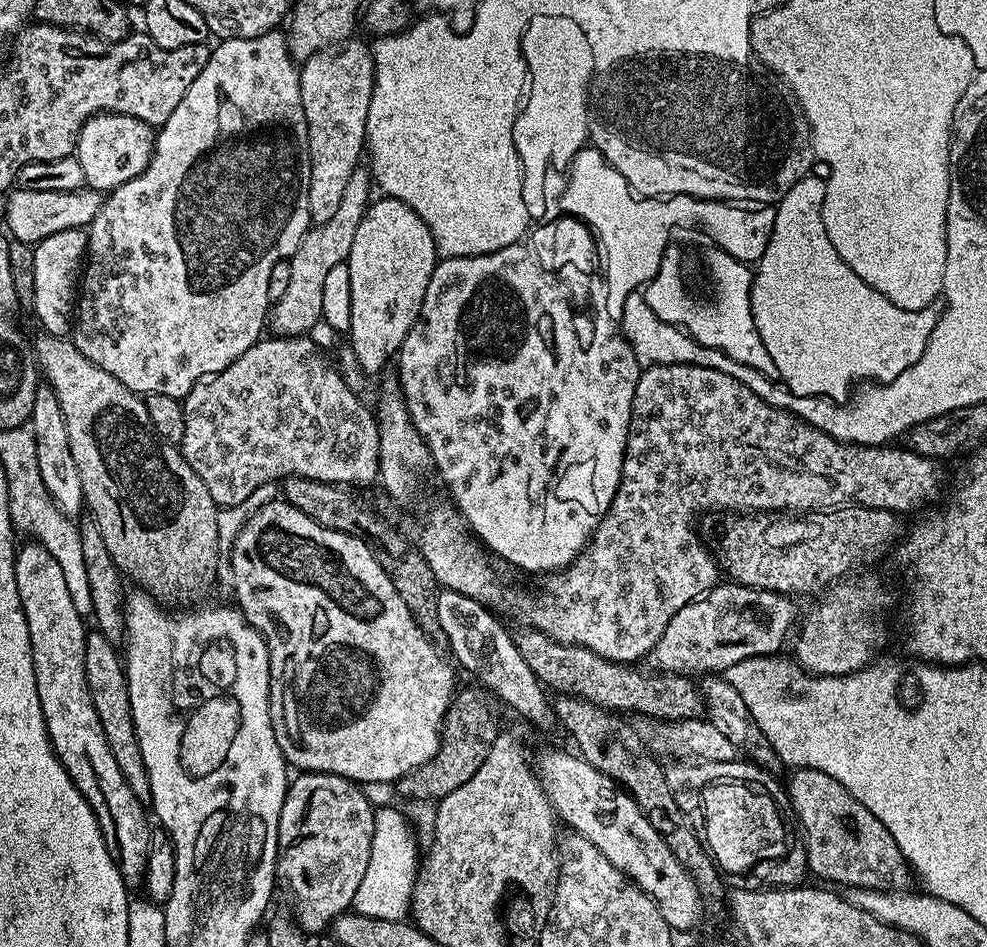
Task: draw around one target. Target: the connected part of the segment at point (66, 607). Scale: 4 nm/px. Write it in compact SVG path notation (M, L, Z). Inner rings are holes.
M24 543L16 550L14 578L18 582L22 614L26 614L34 682L38 686L48 739L52 741L56 759L68 771L82 798L90 802L94 818L98 818L106 850L110 850L110 858L114 858L124 883L139 885L144 878L148 847L152 841L149 813L145 801L138 799L134 790L130 790L130 782L126 782L122 770L118 770L110 742L106 742L106 734L102 731L102 722L98 722L98 710L94 710L94 702L90 698L84 669L88 641L85 617L80 616L74 606L62 567L58 566L50 552L40 543Z

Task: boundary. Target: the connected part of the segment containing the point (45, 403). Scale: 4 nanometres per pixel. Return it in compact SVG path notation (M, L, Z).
M47 386L37 387L30 423L34 430L34 438L37 440L38 469L39 473L42 474L42 481L45 483L46 490L57 507L64 512L65 516L76 518L76 515L82 512L82 509L85 507L82 482L78 478L78 466L74 466L74 454L70 454L70 442L66 434L66 418L62 418L62 406L58 406L58 398L52 388Z

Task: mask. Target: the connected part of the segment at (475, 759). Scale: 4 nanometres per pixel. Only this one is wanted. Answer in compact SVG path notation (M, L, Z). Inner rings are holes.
M468 688L465 692L460 690L455 693L440 730L440 745L434 758L395 781L394 788L399 795L401 792L402 795L409 796L409 801L412 802L438 802L450 794L450 790L458 790L462 782L470 782L470 778L474 778L478 766L486 762L486 754L490 754L498 735L496 716L492 713L491 706L484 701L485 693L480 692Z

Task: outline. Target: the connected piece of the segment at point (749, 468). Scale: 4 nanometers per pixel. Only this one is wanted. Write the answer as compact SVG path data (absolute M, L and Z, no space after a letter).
M650 364L641 371L636 389L634 390L634 402L632 403L632 421L628 427L628 441L624 451L624 461L622 462L622 474L620 475L620 485L616 491L616 497L610 502L608 513L601 519L596 532L577 556L573 564L567 568L560 569L559 572L549 575L548 580L540 588L537 596L531 596L528 592L504 592L502 585L496 581L496 572L492 569L492 564L488 561L489 553L485 551L479 540L470 531L464 515L459 508L451 502L445 502L441 506L440 512L436 512L414 535L416 549L426 558L430 570L434 570L434 578L441 589L449 588L458 594L466 594L466 598L474 598L478 603L487 606L489 609L497 610L501 608L504 612L509 612L516 620L521 620L521 625L529 629L536 629L550 639L557 640L558 643L576 644L578 647L589 648L594 654L598 654L607 660L614 660L618 664L631 665L649 655L653 646L662 638L662 630L670 626L670 618L682 610L692 600L699 600L705 592L715 588L718 583L716 568L718 572L718 560L715 555L708 553L708 548L696 537L696 532L692 529L692 523L696 520L696 512L708 512L711 508L717 508L724 514L755 514L757 512L767 512L769 514L803 514L805 512L823 512L830 508L842 508L849 504L861 504L863 508L881 508L887 512L905 514L912 512L915 508L927 509L932 499L940 492L940 472L936 469L937 461L927 456L921 456L919 452L913 452L907 447L900 446L873 446L871 444L855 444L835 440L830 434L826 434L820 428L815 428L813 424L807 424L805 420L798 416L793 416L790 412L785 412L782 408L770 406L750 386L742 386L738 378L730 378L730 374L722 374L722 370L717 368L707 368L697 364Z

